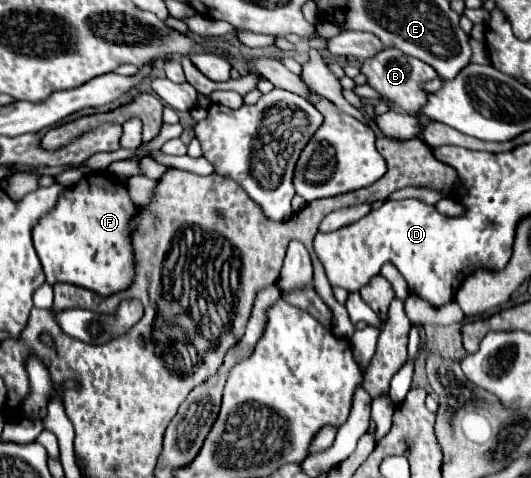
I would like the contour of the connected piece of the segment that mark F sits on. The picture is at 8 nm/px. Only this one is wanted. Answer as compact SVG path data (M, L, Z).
M90 171L78 183L66 187L56 205L32 229L32 243L42 261L46 281L50 285L72 283L100 297L126 291L136 277L132 247L132 221L136 215L138 209L126 185L110 171Z

